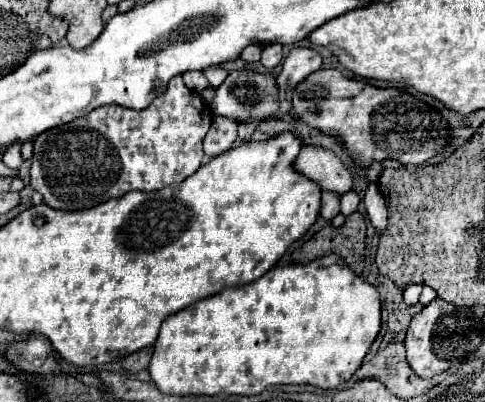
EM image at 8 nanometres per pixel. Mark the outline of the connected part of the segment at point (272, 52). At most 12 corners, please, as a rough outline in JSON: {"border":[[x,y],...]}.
{"border":[[263,45],[261,63],[275,69],[281,63],[281,45]]}

